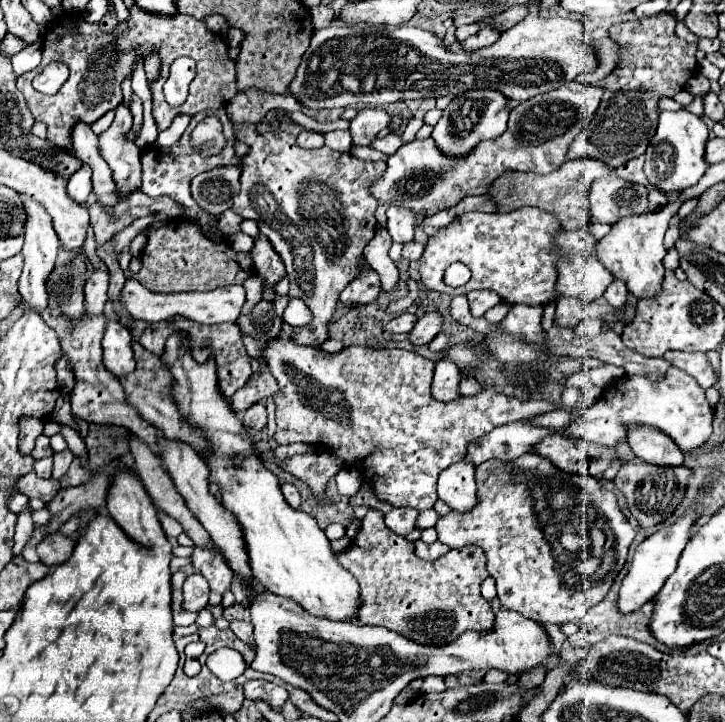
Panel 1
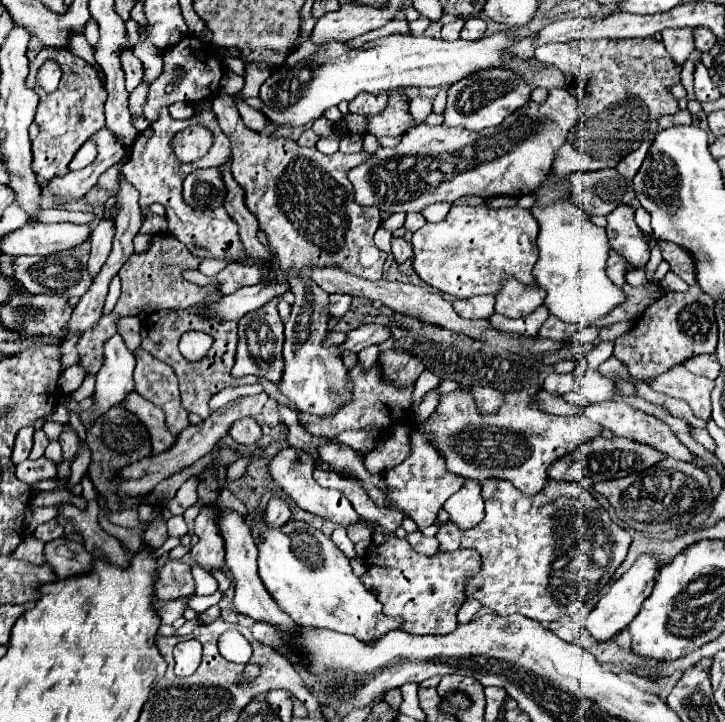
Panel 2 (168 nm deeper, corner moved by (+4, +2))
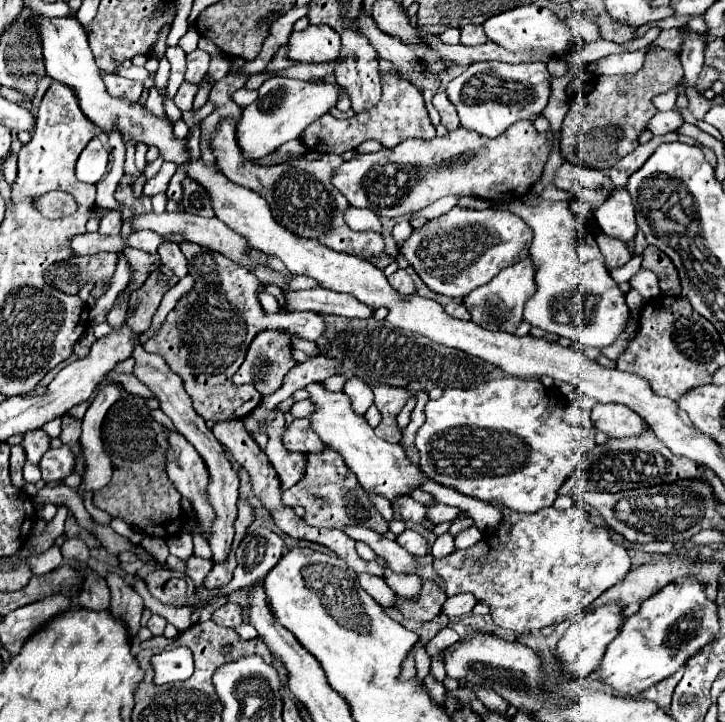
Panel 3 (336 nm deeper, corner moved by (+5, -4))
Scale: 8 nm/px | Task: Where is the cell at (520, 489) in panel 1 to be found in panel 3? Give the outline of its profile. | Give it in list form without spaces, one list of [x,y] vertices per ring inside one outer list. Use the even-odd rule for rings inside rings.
[[[573,505],[571,509],[565,509],[565,511],[559,511],[559,509],[555,509],[555,507],[547,507],[547,509],[541,509],[541,511],[537,511],[537,513],[523,513],[523,515],[519,515],[519,513],[515,513],[515,511],[503,511],[503,521],[501,521],[501,525],[499,525],[489,537],[485,537],[483,541],[479,541],[479,543],[473,545],[471,549],[457,549],[457,551],[451,553],[449,557],[435,561],[435,571],[443,577],[443,581],[445,581],[445,593],[447,593],[447,595],[469,593],[469,591],[471,591],[471,593],[477,597],[477,601],[483,601],[483,603],[487,603],[487,605],[491,607],[491,617],[493,617],[495,625],[499,625],[499,627],[503,627],[503,629],[507,629],[507,631],[513,631],[513,633],[517,633],[517,635],[521,635],[521,633],[525,633],[525,631],[539,631],[539,629],[543,629],[543,627],[547,627],[547,625],[561,623],[561,621],[565,621],[565,619],[569,619],[569,617],[577,617],[579,613],[587,611],[587,607],[589,607],[603,591],[607,591],[607,589],[613,587],[615,583],[621,583],[621,581],[625,579],[625,575],[629,573],[629,569],[631,569],[631,557],[627,555],[627,551],[625,551],[623,547],[617,547],[617,545],[611,541],[609,529],[595,529],[595,527],[591,527],[591,523],[587,521],[583,509],[577,507],[577,505]]]

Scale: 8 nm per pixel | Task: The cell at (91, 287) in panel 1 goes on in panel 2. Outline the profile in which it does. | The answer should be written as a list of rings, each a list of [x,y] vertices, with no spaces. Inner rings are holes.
[[[100,219],[98,227],[92,231],[92,237],[90,237],[92,251],[88,259],[88,273],[92,279],[96,277],[96,273],[100,273],[106,257],[112,251],[112,237],[114,237],[114,223]]]

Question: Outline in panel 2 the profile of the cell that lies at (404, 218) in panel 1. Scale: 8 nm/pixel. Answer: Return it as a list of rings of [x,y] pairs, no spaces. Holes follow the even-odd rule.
[[[392,237],[392,255],[398,263],[402,263],[412,257],[412,245],[406,243],[404,237]]]

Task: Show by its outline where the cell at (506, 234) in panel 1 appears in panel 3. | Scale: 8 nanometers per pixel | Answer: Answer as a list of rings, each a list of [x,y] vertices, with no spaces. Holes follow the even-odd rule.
[[[457,205],[449,213],[427,221],[421,229],[413,229],[403,243],[397,243],[397,247],[431,291],[461,299],[491,281],[501,269],[517,259],[525,259],[529,255],[531,239],[533,231],[511,211],[475,211]]]

